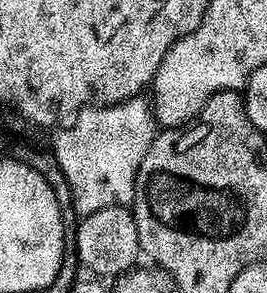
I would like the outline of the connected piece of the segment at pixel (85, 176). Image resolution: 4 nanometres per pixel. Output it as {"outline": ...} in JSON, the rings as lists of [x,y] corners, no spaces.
{"outline":[[[137,97],[127,99],[124,103],[115,103],[113,107],[86,107],[75,112],[73,119],[76,120],[72,127],[55,132],[57,135],[54,152],[59,174],[66,181],[70,181],[77,216],[98,213],[98,209],[107,207],[128,207],[136,192],[136,174],[142,165],[142,157],[146,157],[158,134],[158,124],[151,102],[147,98]]]}

